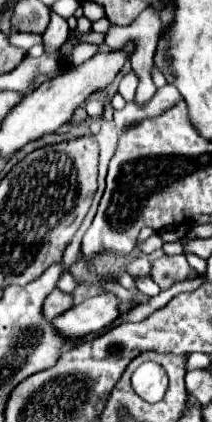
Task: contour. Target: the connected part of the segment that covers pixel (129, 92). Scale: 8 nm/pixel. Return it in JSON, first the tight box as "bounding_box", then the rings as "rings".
{"bounding_box":[119,70,137,102],"rings":[[[131,70],[131,72],[127,72],[125,76],[123,76],[123,80],[121,80],[121,84],[119,84],[119,94],[127,100],[127,102],[131,102],[133,98],[135,98],[135,90],[137,90],[137,76],[135,76],[135,72]]]}

